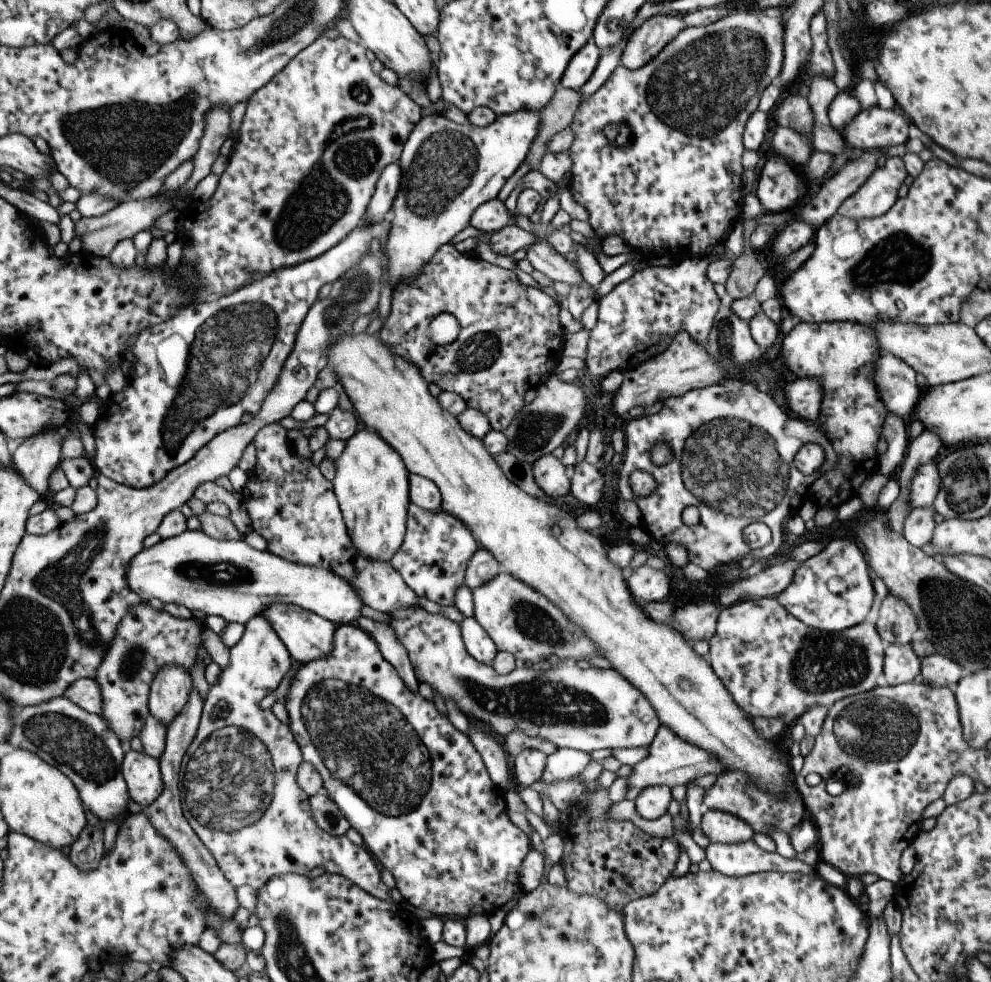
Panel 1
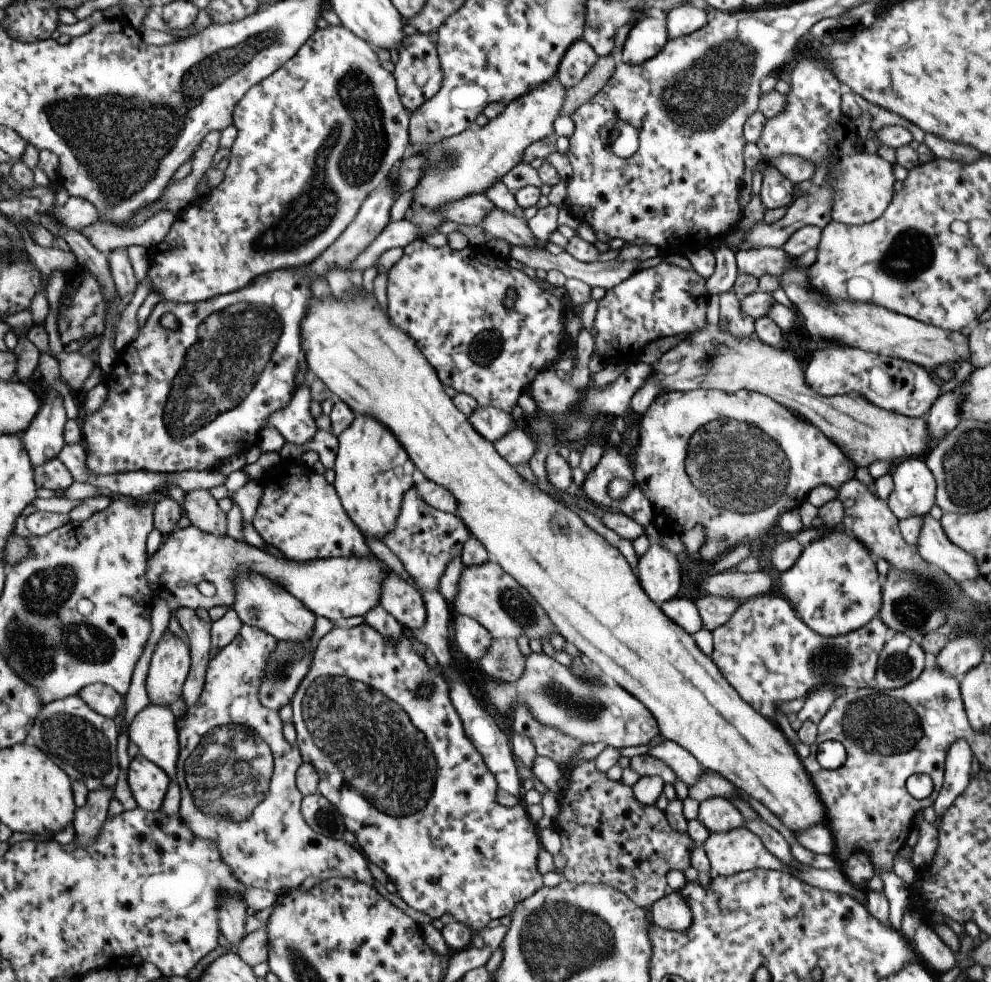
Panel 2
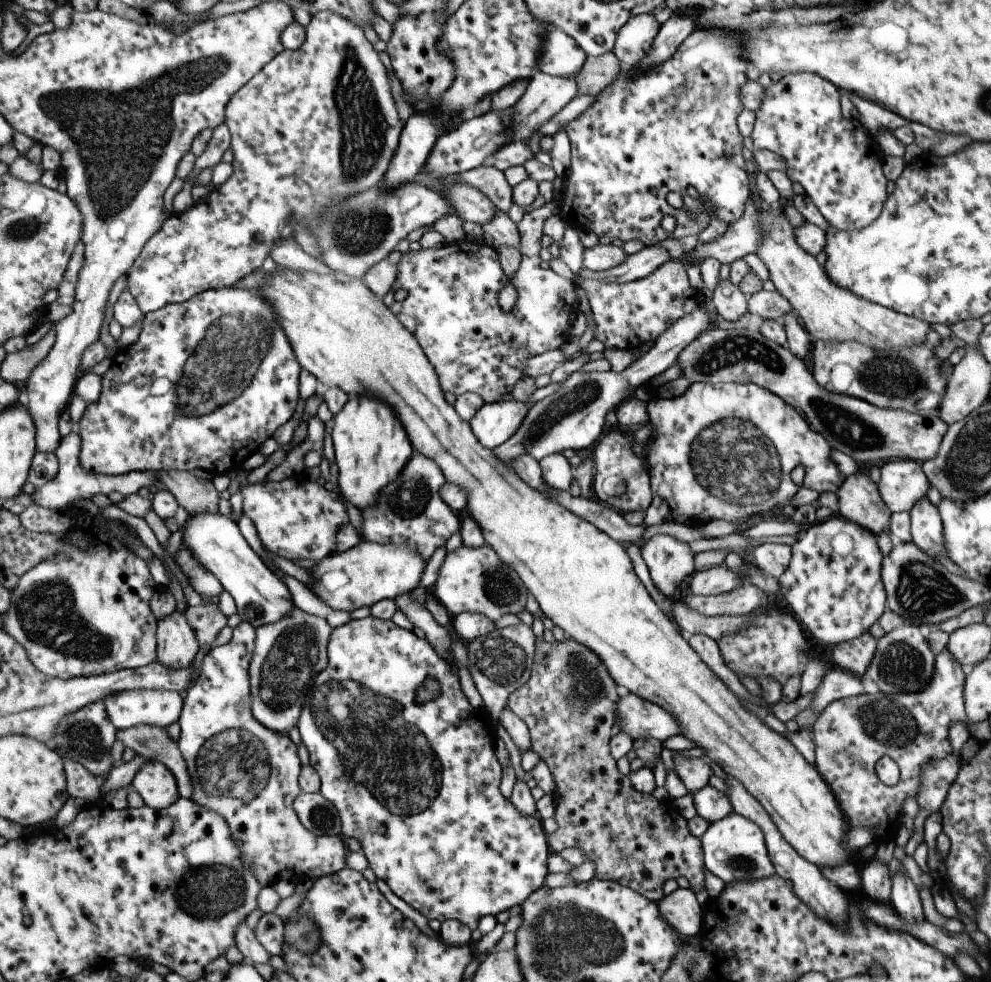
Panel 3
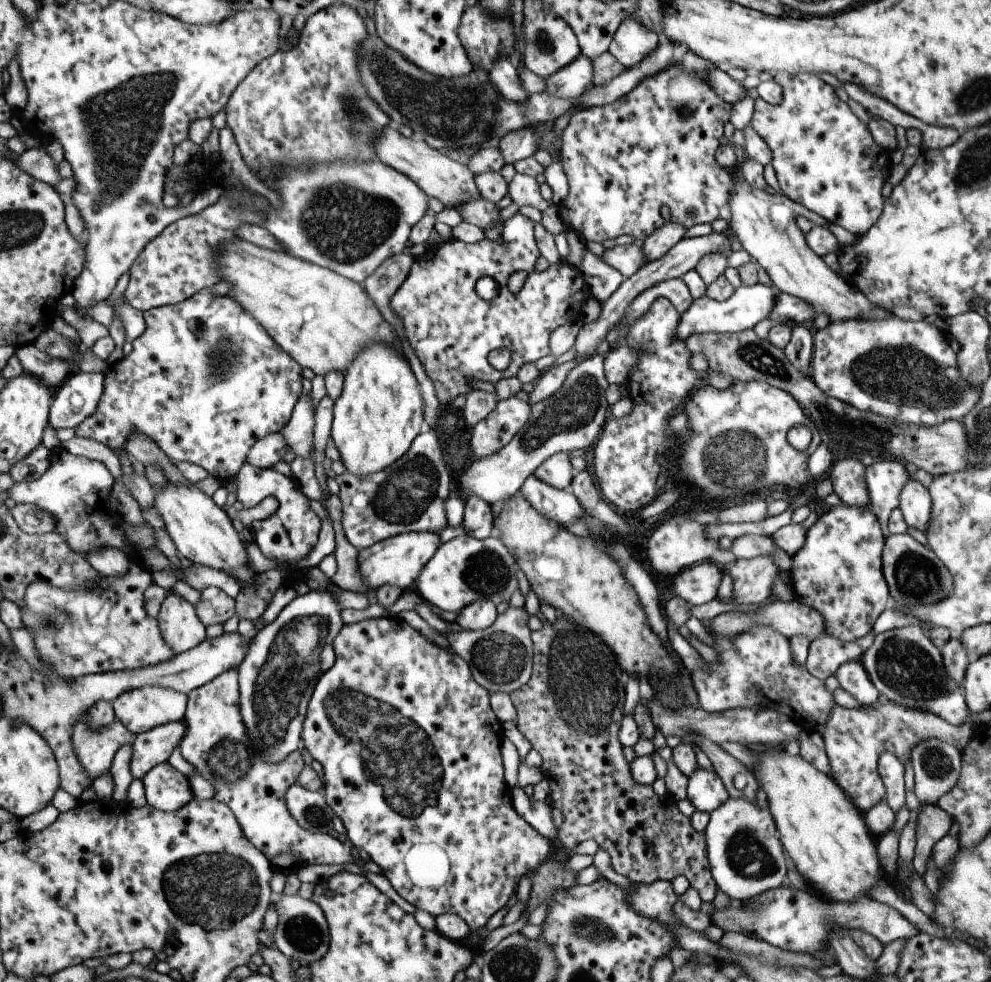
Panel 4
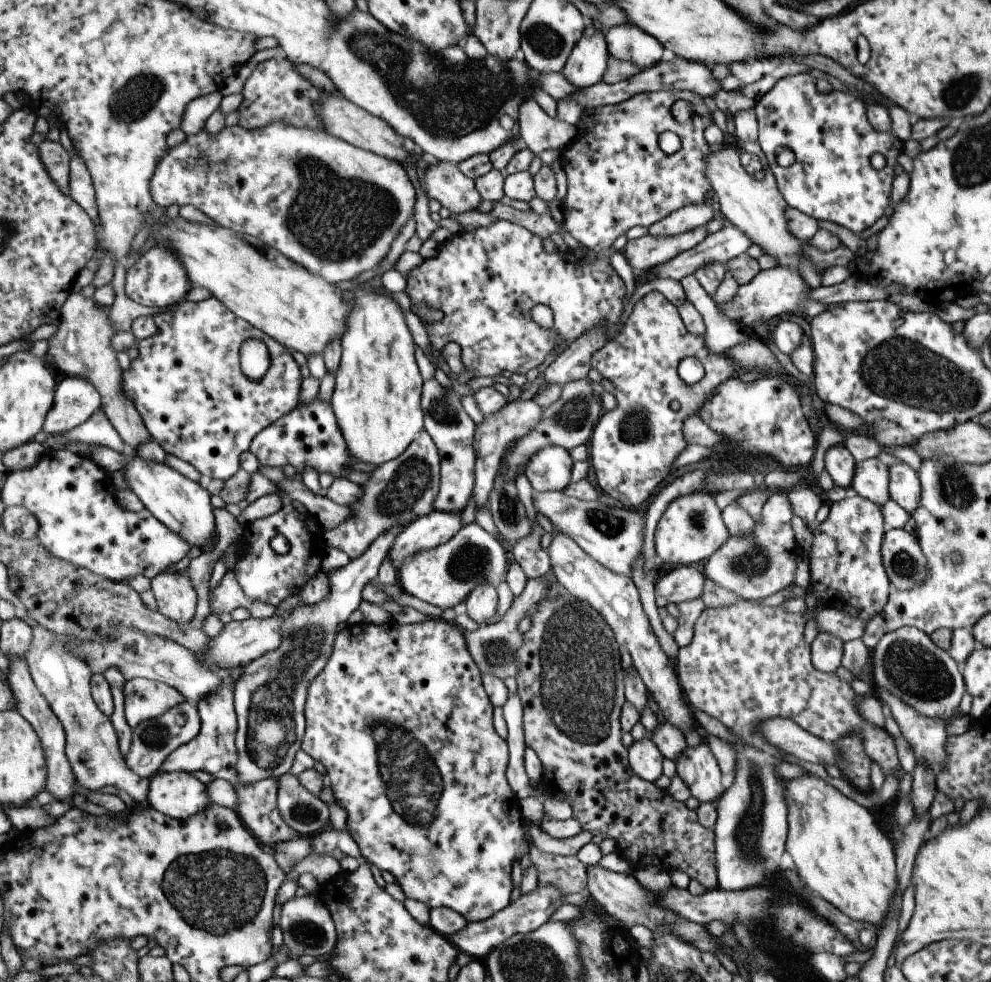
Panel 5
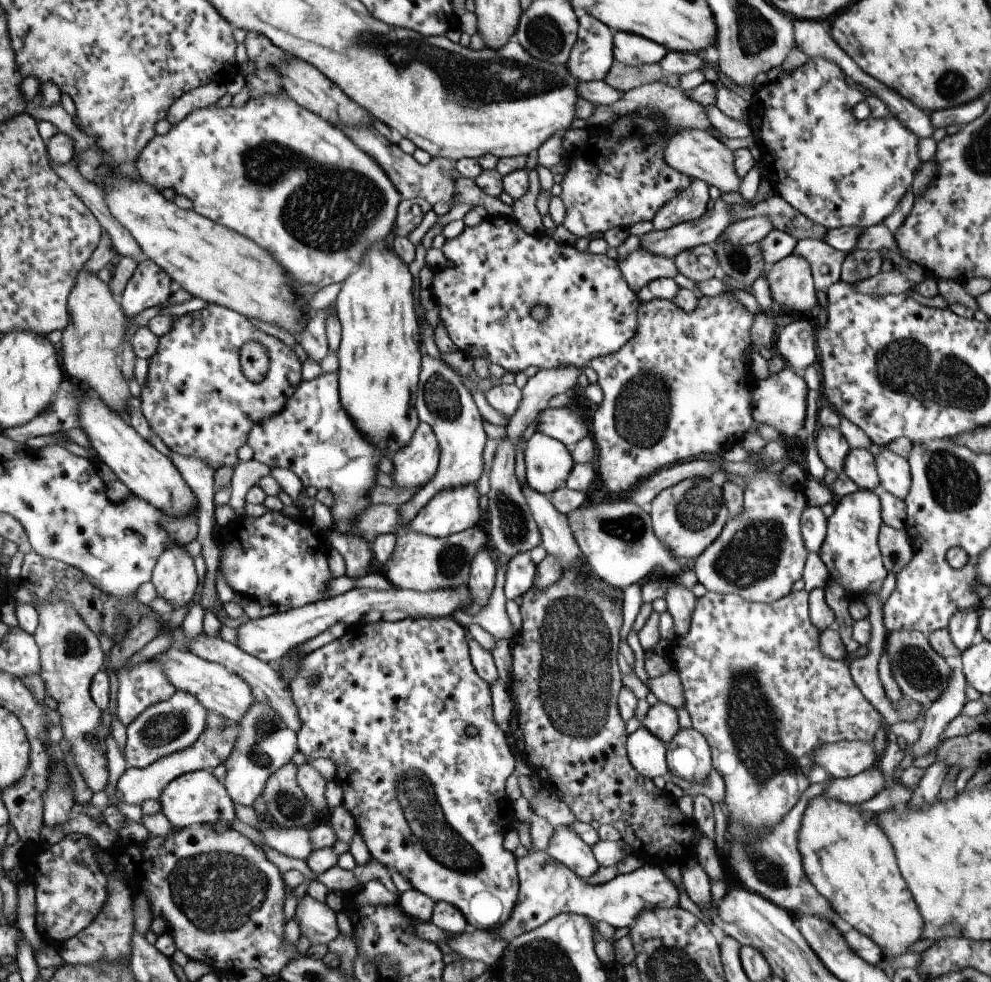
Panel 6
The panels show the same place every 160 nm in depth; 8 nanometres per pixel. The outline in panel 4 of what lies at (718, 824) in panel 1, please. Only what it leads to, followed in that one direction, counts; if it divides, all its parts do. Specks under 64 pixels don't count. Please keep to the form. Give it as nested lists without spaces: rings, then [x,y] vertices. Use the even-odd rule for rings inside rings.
[[[698,768],[687,778],[686,797],[696,811],[709,814],[730,797],[714,772]]]

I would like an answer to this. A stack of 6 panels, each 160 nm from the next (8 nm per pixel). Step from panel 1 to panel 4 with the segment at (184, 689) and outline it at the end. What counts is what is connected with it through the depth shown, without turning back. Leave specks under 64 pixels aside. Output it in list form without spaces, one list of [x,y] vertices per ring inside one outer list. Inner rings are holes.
[[[169,591],[157,616],[164,639],[176,655],[199,646],[205,636],[206,624],[201,622],[195,603]]]

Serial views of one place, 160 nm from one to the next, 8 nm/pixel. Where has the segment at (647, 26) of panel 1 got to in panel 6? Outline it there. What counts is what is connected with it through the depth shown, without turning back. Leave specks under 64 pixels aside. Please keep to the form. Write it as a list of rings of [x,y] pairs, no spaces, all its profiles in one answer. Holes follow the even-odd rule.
[[[612,31],[612,45],[613,59],[627,66],[657,63],[668,51],[648,38],[625,31]]]

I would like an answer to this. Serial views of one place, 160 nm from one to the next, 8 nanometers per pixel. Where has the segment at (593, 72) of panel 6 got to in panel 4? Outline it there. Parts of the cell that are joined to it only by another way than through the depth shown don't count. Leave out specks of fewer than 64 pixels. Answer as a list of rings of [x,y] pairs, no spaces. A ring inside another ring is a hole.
[[[579,54],[567,66],[545,79],[544,91],[560,99],[576,99],[592,84],[592,62]]]

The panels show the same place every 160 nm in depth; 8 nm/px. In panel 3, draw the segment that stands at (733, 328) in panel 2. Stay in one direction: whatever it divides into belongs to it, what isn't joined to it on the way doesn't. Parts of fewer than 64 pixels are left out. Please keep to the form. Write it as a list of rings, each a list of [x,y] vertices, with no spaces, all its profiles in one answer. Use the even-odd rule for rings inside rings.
[[[728,279],[717,282],[710,303],[717,315],[725,321],[735,322],[746,312],[746,298]]]

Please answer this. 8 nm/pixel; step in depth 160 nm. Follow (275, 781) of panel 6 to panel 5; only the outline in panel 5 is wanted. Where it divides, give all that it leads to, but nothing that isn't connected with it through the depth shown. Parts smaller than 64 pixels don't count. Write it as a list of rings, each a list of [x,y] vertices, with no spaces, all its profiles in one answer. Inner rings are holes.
[[[291,772],[280,778],[278,805],[285,822],[303,836],[314,836],[331,827],[328,803],[309,792]]]

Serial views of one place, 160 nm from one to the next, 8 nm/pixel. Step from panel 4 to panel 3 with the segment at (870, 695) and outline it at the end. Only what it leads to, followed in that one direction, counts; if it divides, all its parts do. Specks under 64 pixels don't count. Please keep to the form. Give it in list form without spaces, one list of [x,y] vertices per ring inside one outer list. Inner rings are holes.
[[[831,666],[822,678],[821,684],[815,688],[809,706],[813,712],[820,714],[825,706],[835,700],[861,696],[863,692],[861,677],[857,678],[851,672]]]

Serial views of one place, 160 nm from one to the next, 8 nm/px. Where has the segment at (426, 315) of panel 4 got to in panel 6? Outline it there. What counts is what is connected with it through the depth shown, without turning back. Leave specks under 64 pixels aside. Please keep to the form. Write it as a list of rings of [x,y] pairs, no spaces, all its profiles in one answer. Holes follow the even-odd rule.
[[[485,217],[485,219],[474,227],[464,227],[462,233],[452,239],[446,239],[442,251],[447,257],[449,266],[438,268],[432,271],[432,282],[430,285],[433,291],[433,298],[440,306],[440,320],[446,327],[449,338],[461,349],[467,358],[483,359],[489,364],[498,364],[507,372],[514,375],[523,372],[529,367],[539,369],[550,369],[559,365],[571,365],[583,370],[588,366],[592,358],[604,357],[619,350],[625,342],[635,334],[636,329],[636,308],[640,301],[638,296],[627,286],[626,280],[622,277],[621,271],[617,268],[615,257],[612,253],[596,255],[593,253],[578,252],[573,246],[559,244],[548,238],[545,233],[530,235],[521,230],[521,227],[511,217]],[[535,304],[544,304],[549,309],[549,316],[543,322],[533,320],[530,310]]]

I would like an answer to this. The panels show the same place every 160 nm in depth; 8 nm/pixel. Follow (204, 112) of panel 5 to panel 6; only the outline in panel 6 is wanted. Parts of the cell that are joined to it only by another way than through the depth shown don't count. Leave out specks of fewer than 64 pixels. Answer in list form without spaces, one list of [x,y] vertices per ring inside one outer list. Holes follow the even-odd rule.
[[[211,83],[204,87],[196,88],[175,101],[169,111],[167,120],[172,125],[179,124],[192,112],[217,104],[225,94],[228,94],[228,87],[225,84]]]

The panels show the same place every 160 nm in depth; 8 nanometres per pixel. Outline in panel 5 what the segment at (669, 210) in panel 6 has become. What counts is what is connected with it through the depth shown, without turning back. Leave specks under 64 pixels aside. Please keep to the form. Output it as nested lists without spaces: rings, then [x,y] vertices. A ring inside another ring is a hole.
[[[687,205],[674,210],[671,214],[648,226],[647,232],[652,237],[672,237],[697,227],[703,227],[712,219],[710,205]]]

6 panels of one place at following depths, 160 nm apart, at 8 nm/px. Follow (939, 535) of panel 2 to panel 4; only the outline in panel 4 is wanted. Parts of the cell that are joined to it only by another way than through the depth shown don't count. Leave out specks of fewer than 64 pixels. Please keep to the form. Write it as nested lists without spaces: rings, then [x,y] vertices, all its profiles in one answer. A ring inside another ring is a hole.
[[[912,478],[903,485],[897,507],[907,527],[924,532],[930,517],[931,501],[928,490],[919,481]]]

